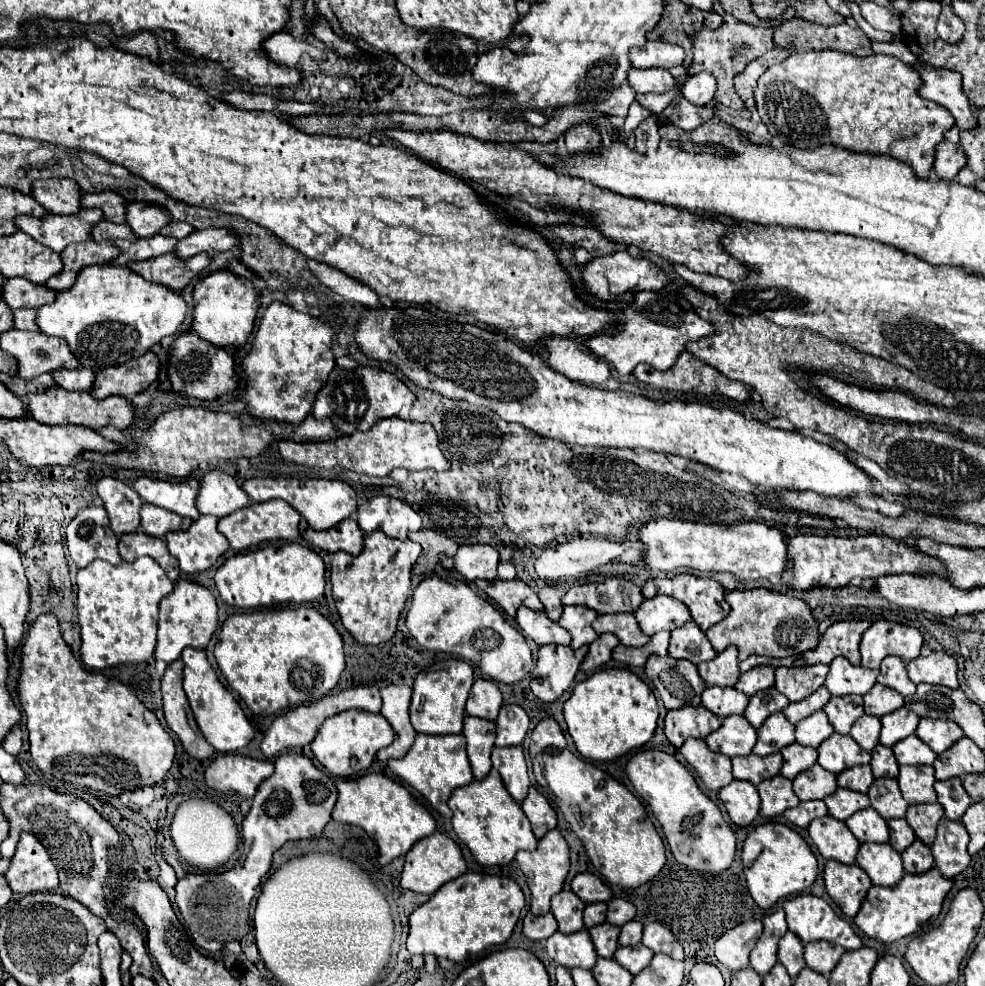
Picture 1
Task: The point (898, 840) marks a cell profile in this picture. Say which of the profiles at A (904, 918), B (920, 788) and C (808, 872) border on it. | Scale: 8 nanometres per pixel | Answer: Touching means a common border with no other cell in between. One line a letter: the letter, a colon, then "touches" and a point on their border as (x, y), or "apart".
A: apart
B: apart
C: apart

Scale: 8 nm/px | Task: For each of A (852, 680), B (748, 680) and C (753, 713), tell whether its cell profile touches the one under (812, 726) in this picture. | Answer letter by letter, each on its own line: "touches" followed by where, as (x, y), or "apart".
A: apart
B: apart
C: apart

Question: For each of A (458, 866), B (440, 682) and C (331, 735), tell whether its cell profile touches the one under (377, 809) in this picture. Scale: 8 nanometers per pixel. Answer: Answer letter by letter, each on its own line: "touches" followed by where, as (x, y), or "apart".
A: touches (417, 841)
B: apart
C: touches (345, 777)

